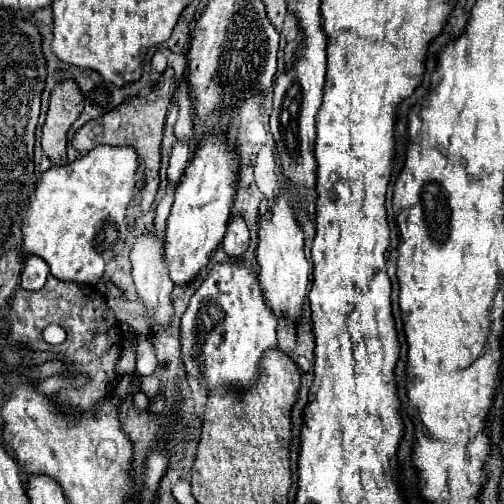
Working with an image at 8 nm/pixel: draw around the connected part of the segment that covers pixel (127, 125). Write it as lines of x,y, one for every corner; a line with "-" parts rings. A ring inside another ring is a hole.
171,67
165,69
165,73
155,81
151,93
147,97
133,97
123,107
117,107
115,111
109,111
107,115
93,119
91,123
83,125
75,137
73,137
73,147
85,155
97,145
131,145
139,159
143,161
143,173
145,173
145,185
143,185
143,197
141,197
141,211
149,211
155,193
159,187
159,165
161,165
161,137
163,137
163,125
167,117
167,107
173,99
173,93
177,89
177,77

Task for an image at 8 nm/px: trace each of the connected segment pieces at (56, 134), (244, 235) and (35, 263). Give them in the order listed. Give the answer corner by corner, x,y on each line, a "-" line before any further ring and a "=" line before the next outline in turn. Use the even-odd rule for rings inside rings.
67,79
53,87
49,97
49,111
43,125
41,147
53,165
67,163
67,131
83,111
83,95
75,81
=
235,215
235,217
229,217
229,223
227,223
227,231
225,231
225,237
221,241
225,253
233,259
241,259
243,253
247,251
249,247
249,229
243,221
241,215
=
29,255
25,259
25,267
21,271
21,287
25,291
39,291
45,283
47,275
49,275
47,263
35,255

